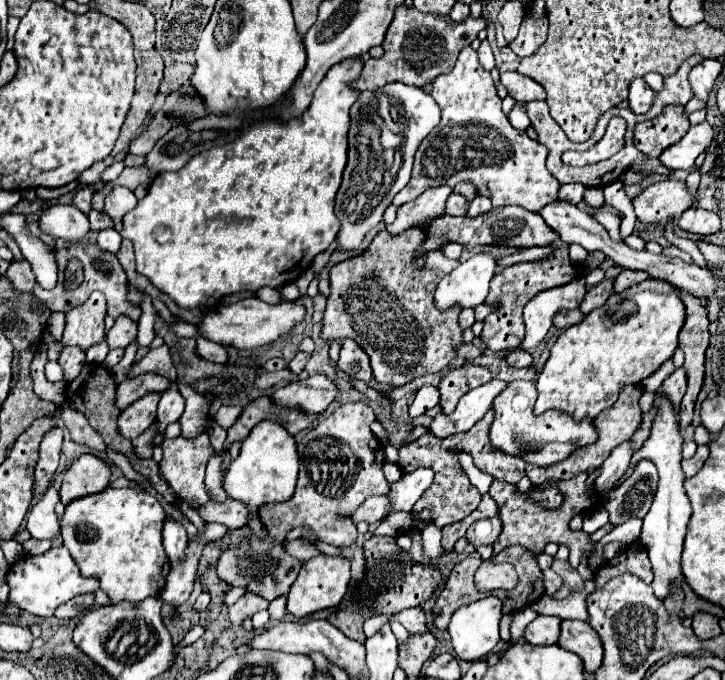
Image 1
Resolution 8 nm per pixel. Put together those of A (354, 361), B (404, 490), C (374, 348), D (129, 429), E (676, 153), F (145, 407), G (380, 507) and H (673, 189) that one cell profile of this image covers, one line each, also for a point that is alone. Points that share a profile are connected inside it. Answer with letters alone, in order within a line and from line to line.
A
B
C
D F
E
G
H

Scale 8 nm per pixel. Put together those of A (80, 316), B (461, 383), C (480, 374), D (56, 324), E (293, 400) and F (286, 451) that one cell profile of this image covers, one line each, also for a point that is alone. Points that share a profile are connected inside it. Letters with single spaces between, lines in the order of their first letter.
A
B C
D
E
F

